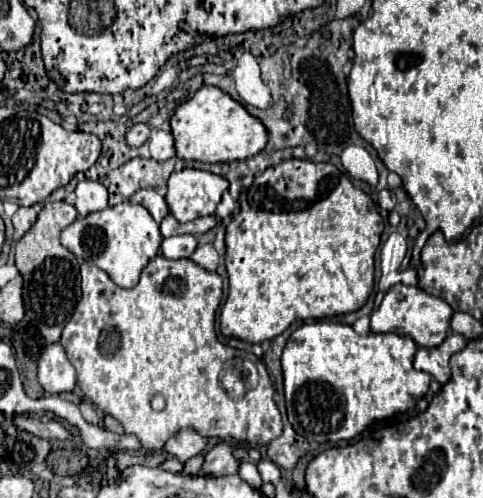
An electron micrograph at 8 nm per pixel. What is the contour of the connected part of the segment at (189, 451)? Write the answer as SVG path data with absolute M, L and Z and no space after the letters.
M184 428L184 430L180 430L176 436L172 436L172 438L166 442L164 450L166 450L170 456L178 458L180 462L186 462L186 460L190 460L192 456L202 454L202 452L206 450L206 446L208 446L208 438L204 438L202 434L198 434L198 432L192 430L192 428Z

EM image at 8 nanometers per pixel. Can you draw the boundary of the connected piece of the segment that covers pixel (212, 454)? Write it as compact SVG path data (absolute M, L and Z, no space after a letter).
M224 442L216 444L212 450L208 450L204 458L204 474L210 476L228 476L236 474L238 460L232 456L232 448Z

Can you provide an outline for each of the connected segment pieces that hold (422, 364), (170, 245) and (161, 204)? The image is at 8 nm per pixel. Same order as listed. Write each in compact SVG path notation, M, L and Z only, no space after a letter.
M448 334L440 346L434 348L418 348L414 356L414 368L432 374L440 384L450 378L450 356L460 352L466 346L466 338L462 334Z
M184 234L184 236L172 236L172 238L164 238L162 242L162 254L166 258L190 258L194 254L198 246L198 240L196 236L190 236L190 234Z
M154 188L138 190L130 200L132 200L134 204L142 204L144 208L148 208L148 212L152 214L152 218L154 218L156 222L162 222L162 218L168 214L168 204L166 204L164 196L158 194Z

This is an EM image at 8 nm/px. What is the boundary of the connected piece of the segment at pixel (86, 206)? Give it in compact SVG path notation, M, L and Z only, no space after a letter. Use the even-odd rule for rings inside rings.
M84 180L76 186L74 194L76 194L74 208L78 210L80 216L86 216L96 210L104 210L108 206L108 192L100 182Z

